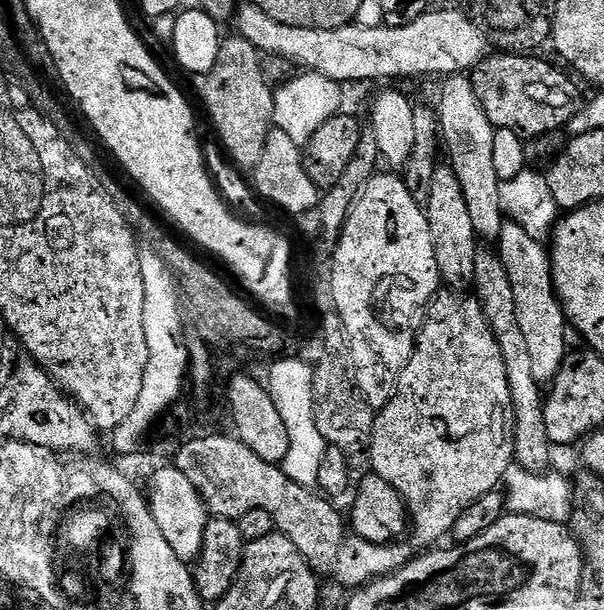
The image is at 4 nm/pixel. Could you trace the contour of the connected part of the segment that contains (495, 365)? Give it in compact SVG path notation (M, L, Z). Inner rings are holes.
M451 289L441 290L419 324L416 352L410 357L410 365L406 365L406 369L398 381L396 396L376 415L370 448L371 470L375 474L384 476L384 480L404 498L404 506L408 509L410 520L410 540L412 539L414 546L420 547L416 549L428 549L439 544L436 542L443 535L444 538L451 536L454 521L458 521L458 517L462 517L462 513L466 513L466 509L470 509L470 505L474 505L474 501L478 501L478 497L486 497L486 493L497 490L503 484L506 469L513 466L515 453L516 418L512 408L510 385L506 381L506 365L502 361L502 352L498 349L498 341L494 341L494 333L490 329L490 325L480 308L480 302L476 298L471 294Z

